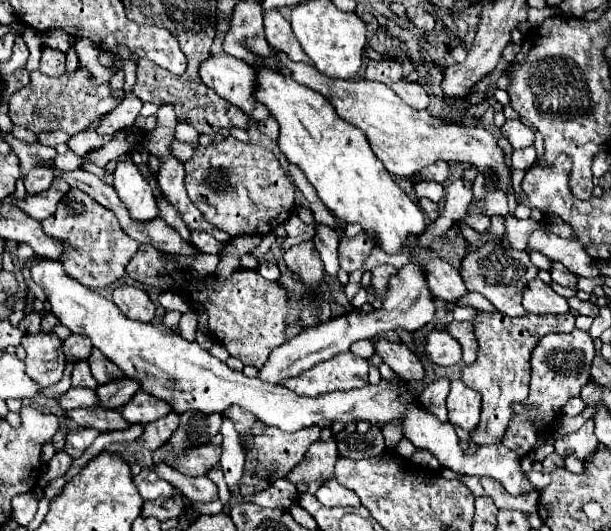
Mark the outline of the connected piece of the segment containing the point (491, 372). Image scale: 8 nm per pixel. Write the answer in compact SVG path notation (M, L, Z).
M477 309L477 317L473 319L475 337L479 341L477 359L471 365L461 369L461 381L467 387L473 387L483 395L483 411L481 423L471 433L471 441L477 445L497 443L507 429L507 423L513 415L511 403L521 403L529 395L529 379L531 379L531 349L535 343L547 333L565 333L575 329L575 317L571 313L563 315L523 315L523 317L507 317L499 311L483 313Z

